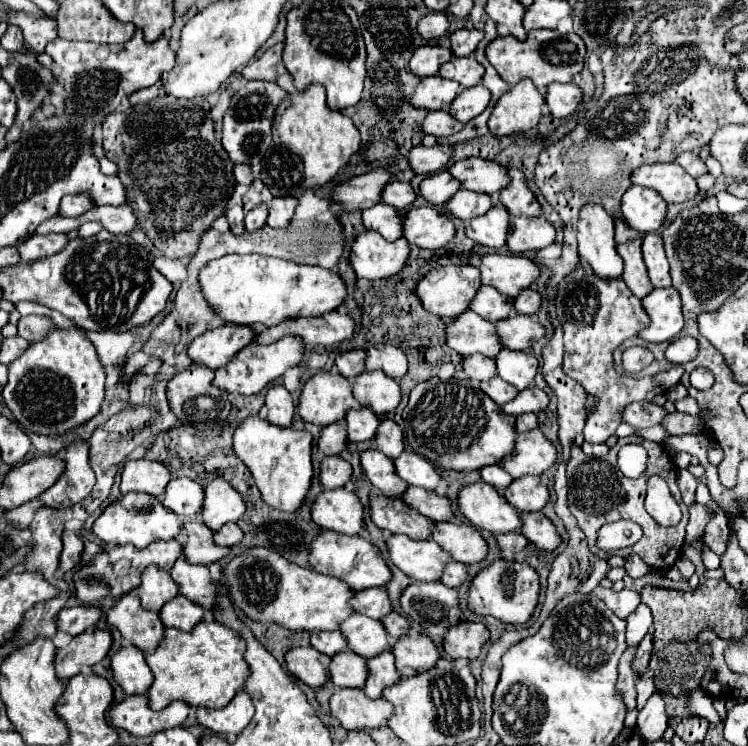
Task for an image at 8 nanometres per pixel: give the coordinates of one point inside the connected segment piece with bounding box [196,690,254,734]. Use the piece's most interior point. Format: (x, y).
(235, 717)

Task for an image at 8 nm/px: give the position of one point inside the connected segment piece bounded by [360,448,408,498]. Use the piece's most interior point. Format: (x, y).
(379, 468)

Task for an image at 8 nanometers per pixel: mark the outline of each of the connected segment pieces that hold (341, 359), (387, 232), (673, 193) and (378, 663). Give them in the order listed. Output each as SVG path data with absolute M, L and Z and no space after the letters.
M348 350L336 356L336 368L338 372L352 380L354 376L358 376L360 372L364 372L364 350Z
M378 202L376 206L364 210L362 212L362 222L368 230L380 232L390 242L402 238L402 218L396 212L396 208L388 206L384 202Z
M676 162L644 164L632 172L632 184L656 190L668 204L686 202L698 194L696 180Z
M382 652L380 656L368 658L366 664L368 664L368 680L364 682L362 692L370 698L382 696L382 690L386 686L392 686L400 680L400 674L396 672L396 666L394 666L392 652Z

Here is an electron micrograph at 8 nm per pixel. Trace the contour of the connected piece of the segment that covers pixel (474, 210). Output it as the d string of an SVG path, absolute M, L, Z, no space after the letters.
M460 188L452 200L448 200L448 204L442 206L444 212L448 212L454 218L460 218L464 222L484 214L490 208L490 196L488 194L478 194L478 192L470 192L466 188Z

